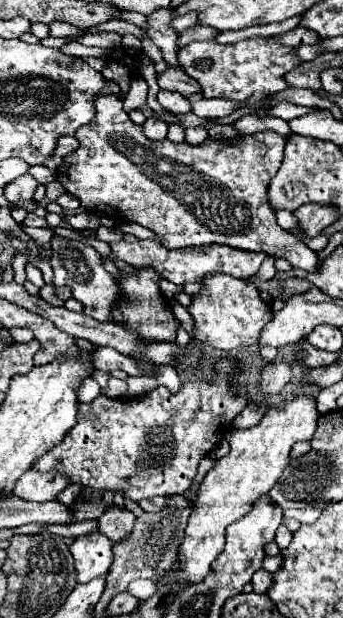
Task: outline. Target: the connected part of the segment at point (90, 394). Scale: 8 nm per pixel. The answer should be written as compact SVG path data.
M86 377L86 379L82 381L80 389L78 389L78 399L80 399L80 403L90 403L90 401L94 401L98 395L100 395L98 383L96 383L92 377Z

